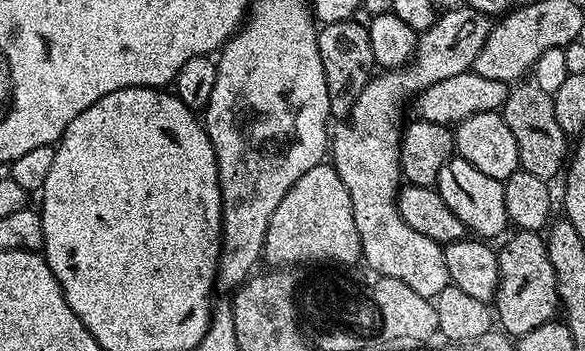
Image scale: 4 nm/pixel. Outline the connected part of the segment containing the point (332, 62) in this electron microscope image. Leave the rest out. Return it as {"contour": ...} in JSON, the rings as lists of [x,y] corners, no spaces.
{"contour":[[[357,18],[321,24],[318,32],[320,65],[324,65],[324,81],[328,85],[330,114],[335,120],[345,120],[350,114],[356,97],[364,93],[364,85],[375,74],[376,64],[372,53],[372,37],[365,22],[358,23]]]}

